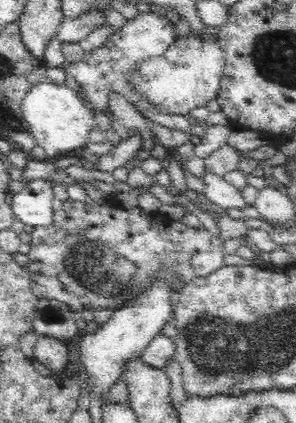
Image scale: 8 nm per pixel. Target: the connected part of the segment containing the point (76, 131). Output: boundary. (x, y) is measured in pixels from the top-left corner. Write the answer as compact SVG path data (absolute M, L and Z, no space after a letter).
M49 79L40 80L27 89L20 110L36 139L36 145L43 147L48 157L75 151L84 146L90 130L95 125L89 109L83 105L76 92L65 84L55 83Z

